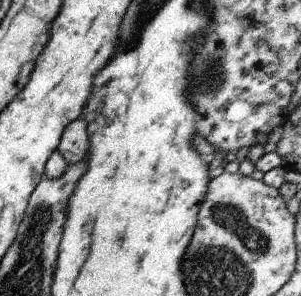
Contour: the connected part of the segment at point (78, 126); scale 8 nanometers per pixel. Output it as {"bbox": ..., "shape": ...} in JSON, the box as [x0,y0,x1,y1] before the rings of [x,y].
{"bbox":[59,118,90,164],"shape":[[[76,118],[67,126],[59,144],[59,151],[68,164],[76,164],[86,158],[89,153],[90,136],[88,124],[82,118]]]}

